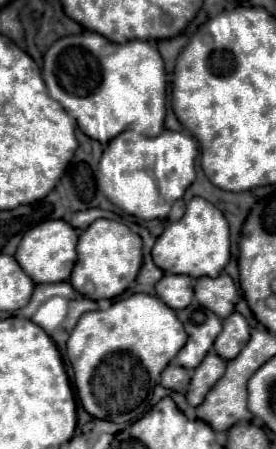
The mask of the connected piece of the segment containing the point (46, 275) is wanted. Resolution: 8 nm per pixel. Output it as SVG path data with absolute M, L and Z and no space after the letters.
M61 219L44 220L26 231L18 251L16 261L20 267L24 267L24 273L38 285L38 283L60 283L68 281L74 261L76 261L76 243L78 243L78 231Z

